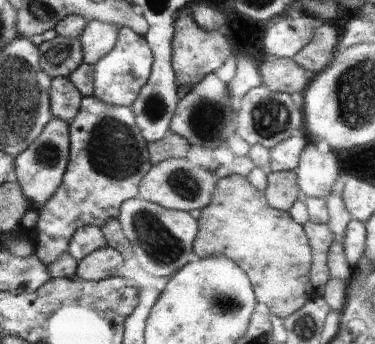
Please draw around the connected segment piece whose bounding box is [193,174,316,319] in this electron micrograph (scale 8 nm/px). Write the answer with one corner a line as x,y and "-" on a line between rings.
231,174
226,178
219,178
216,182
216,190
212,192
212,200
208,206
200,209
200,218
197,222
199,227
193,251
198,258
214,256
214,252
228,256
246,272
256,292
256,300
266,304
272,314
285,319
316,296
309,275
312,266
312,251
304,228
296,224
288,212
272,210
266,202
263,191
254,188
246,177

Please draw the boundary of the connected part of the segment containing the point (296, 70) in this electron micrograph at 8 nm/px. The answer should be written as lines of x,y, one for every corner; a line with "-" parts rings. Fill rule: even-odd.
266,57
259,66
262,85
270,91
283,92
291,95
293,92
302,93
309,80
306,70
298,66
292,58

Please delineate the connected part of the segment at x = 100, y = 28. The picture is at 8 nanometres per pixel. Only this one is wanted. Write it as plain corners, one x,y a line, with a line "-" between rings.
90,19
86,23
86,28
80,36
83,41
83,51
86,53
85,62
88,66
94,66
108,52
112,52
115,43
118,42
119,28
115,24
106,24
101,20

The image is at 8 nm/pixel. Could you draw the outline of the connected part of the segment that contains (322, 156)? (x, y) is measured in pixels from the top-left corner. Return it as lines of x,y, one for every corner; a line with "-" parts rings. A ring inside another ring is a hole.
308,141
294,171
301,199
314,196
326,200
341,168
331,149

